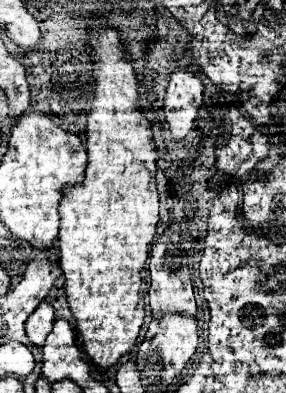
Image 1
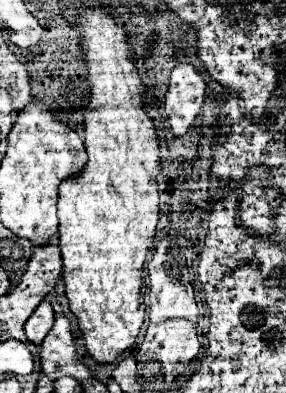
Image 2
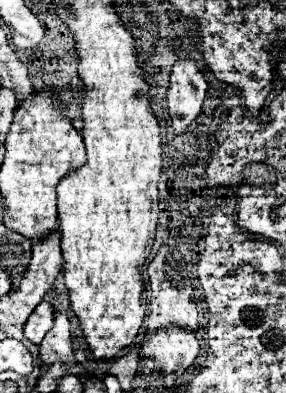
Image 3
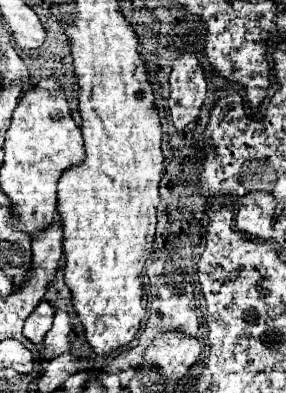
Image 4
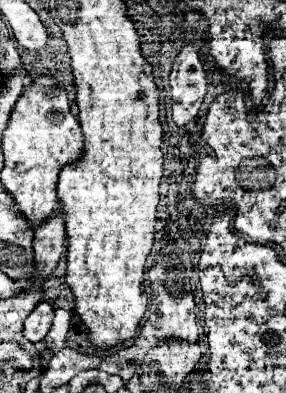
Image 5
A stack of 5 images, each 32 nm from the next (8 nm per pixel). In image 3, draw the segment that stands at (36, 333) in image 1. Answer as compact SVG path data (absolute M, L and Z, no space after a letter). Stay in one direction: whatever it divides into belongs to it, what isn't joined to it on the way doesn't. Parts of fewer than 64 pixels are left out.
M40 302L24 326L24 336L38 346L44 334L52 328L52 320L54 320L54 308L48 302Z

